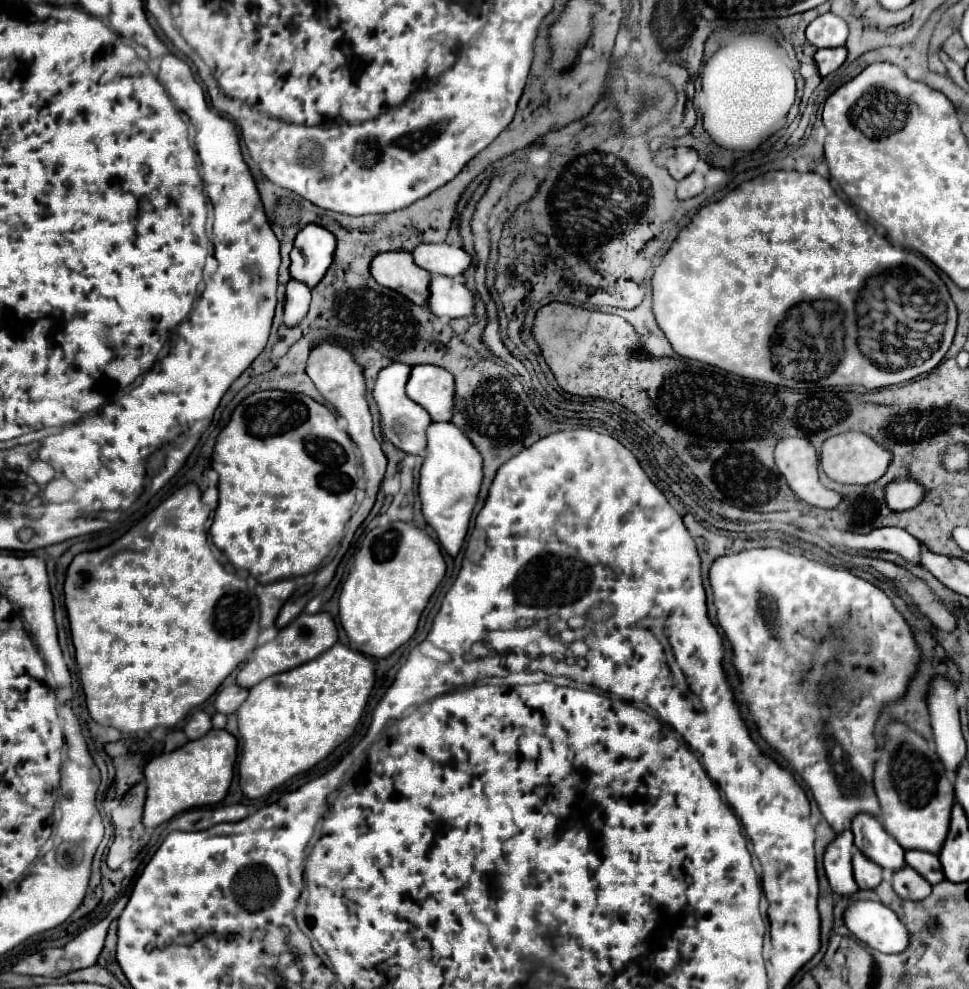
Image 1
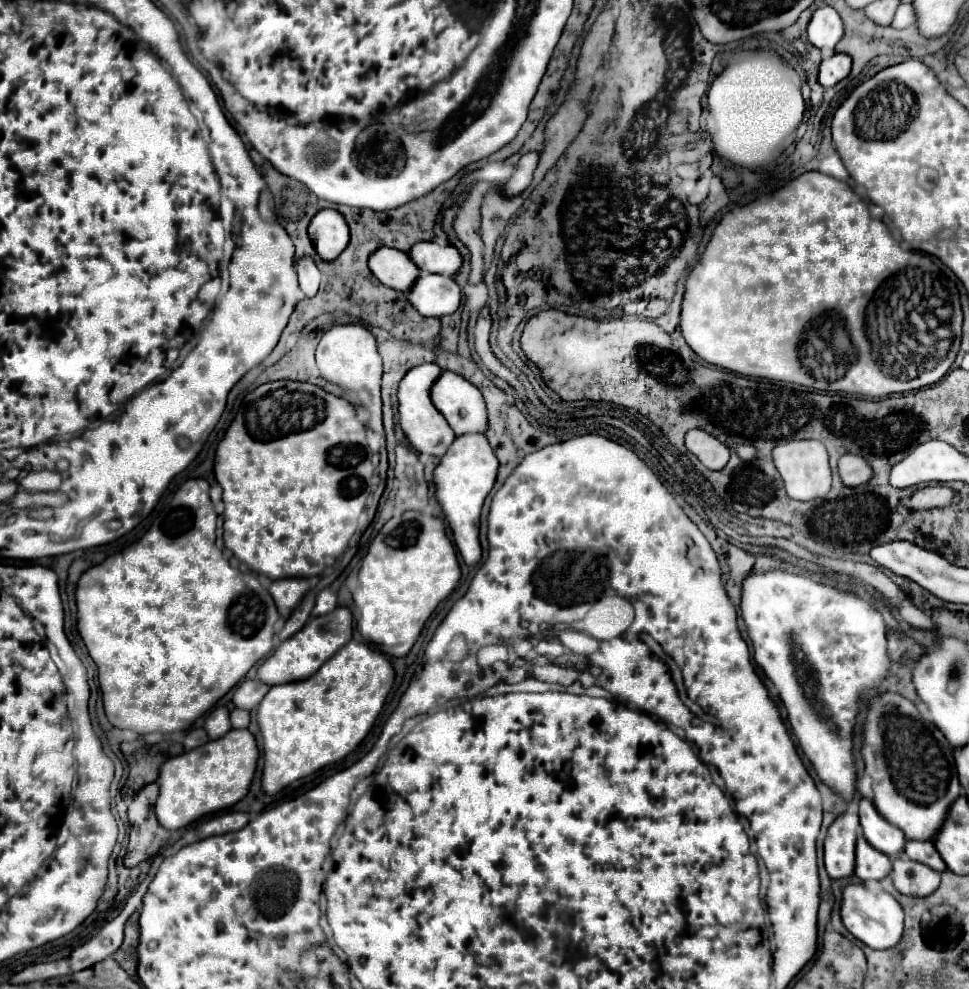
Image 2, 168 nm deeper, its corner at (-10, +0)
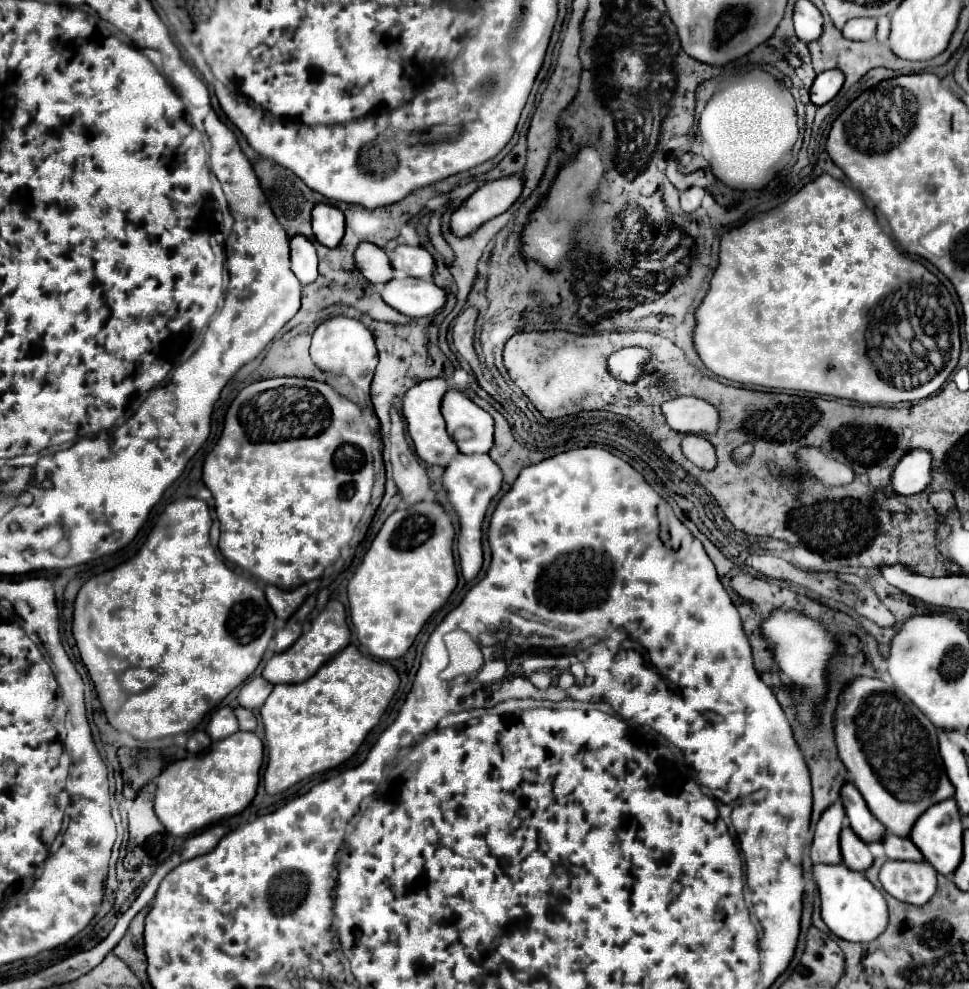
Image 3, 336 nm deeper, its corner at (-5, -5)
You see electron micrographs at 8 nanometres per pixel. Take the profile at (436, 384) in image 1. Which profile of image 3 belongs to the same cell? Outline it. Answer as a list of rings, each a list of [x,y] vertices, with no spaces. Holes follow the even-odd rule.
[[[449,390],[441,404],[447,432],[463,454],[489,454],[493,446],[493,418],[473,400],[457,390]]]

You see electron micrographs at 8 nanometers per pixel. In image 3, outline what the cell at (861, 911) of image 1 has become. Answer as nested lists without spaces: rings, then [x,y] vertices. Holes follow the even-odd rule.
[[[813,864],[813,878],[821,898],[821,918],[827,928],[849,942],[871,942],[887,928],[887,902],[883,894],[855,870],[839,864]]]

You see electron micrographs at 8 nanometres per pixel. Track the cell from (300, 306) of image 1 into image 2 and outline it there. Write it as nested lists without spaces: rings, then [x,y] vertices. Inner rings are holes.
[[[302,257],[296,263],[296,271],[298,271],[300,291],[304,293],[304,297],[314,297],[320,287],[320,271],[318,271],[316,263],[310,257]]]

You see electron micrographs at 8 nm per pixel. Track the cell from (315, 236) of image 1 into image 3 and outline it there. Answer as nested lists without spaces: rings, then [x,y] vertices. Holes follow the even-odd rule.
[[[325,202],[315,204],[313,206],[313,232],[315,232],[315,238],[323,246],[329,246],[329,248],[337,246],[345,232],[343,212],[333,204],[325,204]]]

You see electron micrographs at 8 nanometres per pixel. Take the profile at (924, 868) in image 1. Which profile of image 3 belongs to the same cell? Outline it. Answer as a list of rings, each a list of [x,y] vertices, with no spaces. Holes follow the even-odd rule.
[[[885,834],[881,840],[885,854],[891,860],[913,860],[913,862],[921,862],[923,854],[917,850],[917,846],[909,840],[909,838],[899,838],[893,834]]]

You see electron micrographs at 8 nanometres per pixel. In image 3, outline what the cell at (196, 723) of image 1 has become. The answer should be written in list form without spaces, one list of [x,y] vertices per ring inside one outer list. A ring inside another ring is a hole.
[[[223,706],[223,708],[215,710],[209,724],[207,724],[207,734],[211,736],[213,742],[223,740],[223,738],[235,734],[237,730],[239,730],[239,722],[233,714],[233,708],[229,708],[229,706]]]

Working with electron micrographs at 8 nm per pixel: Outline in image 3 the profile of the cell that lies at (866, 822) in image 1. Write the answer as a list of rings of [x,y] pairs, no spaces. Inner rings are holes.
[[[849,780],[843,784],[841,802],[845,806],[845,814],[849,818],[849,824],[859,838],[863,838],[865,842],[879,842],[883,838],[883,834],[885,834],[883,824],[871,814],[871,810],[867,810],[863,796]]]

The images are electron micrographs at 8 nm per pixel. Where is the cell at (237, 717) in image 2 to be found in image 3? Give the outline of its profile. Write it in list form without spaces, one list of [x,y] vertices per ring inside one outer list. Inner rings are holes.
[[[235,708],[235,716],[239,720],[239,728],[241,730],[255,730],[257,726],[257,720],[255,720],[255,714],[247,708]]]

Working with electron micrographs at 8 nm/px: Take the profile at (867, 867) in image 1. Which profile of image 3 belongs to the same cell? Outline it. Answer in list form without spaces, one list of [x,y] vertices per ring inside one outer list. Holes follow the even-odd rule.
[[[849,826],[841,830],[839,846],[841,846],[841,858],[845,866],[849,866],[851,870],[865,872],[873,864],[873,856],[867,850],[867,844]]]

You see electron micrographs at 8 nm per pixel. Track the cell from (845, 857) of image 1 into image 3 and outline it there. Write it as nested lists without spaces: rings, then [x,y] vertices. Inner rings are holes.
[[[841,802],[831,804],[819,818],[815,826],[815,836],[811,844],[811,860],[823,864],[837,864],[841,862],[839,852],[839,834],[845,824],[845,810]]]

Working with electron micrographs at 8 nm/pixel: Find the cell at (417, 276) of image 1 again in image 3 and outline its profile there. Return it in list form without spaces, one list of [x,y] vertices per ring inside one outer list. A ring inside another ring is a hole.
[[[361,242],[355,250],[355,264],[363,272],[363,276],[373,282],[373,284],[385,284],[393,276],[393,268],[389,262],[389,256],[383,252],[383,248],[371,244],[371,242]]]

